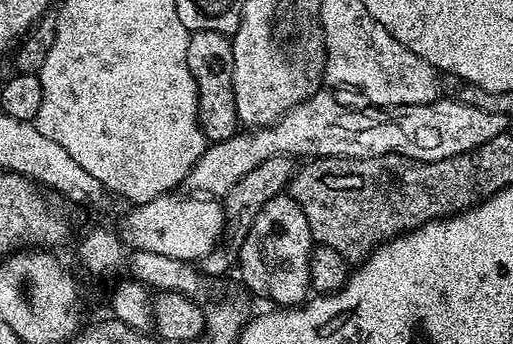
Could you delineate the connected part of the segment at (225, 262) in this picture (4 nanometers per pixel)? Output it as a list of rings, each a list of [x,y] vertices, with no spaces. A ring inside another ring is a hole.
[[[289,154],[269,156],[269,160],[257,164],[257,168],[253,168],[253,172],[245,172],[245,176],[241,176],[241,180],[237,180],[237,184],[233,184],[233,188],[225,195],[225,237],[214,250],[197,262],[197,266],[203,274],[207,276],[223,274],[227,269],[231,270],[236,265],[238,253],[241,252],[241,244],[244,243],[245,236],[248,235],[249,228],[252,227],[253,220],[257,217],[257,212],[273,197],[284,193],[288,189],[291,179],[294,178],[297,166],[296,163],[291,162],[294,161],[292,155]]]

